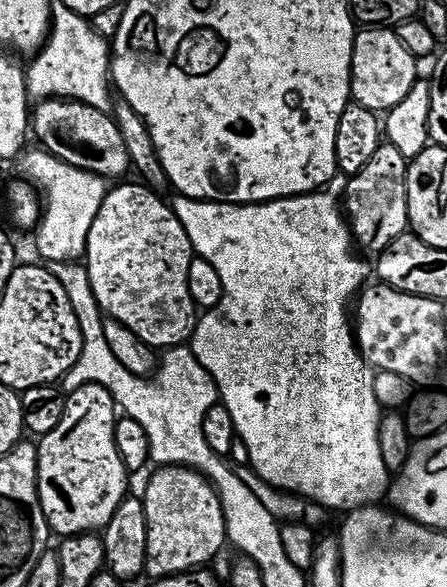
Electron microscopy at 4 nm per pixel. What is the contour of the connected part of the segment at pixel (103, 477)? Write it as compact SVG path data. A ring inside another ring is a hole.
M87 387L68 392L66 394L67 406L64 407L59 422L55 426L52 424L46 430L48 433L37 441L35 485L39 488L39 502L47 524L54 532L56 529L59 535L74 535L94 530L95 521L101 520L102 522L109 518L128 492L126 489L129 470L115 446L114 422L112 420L99 421L92 412L93 399L90 392L92 390Z

